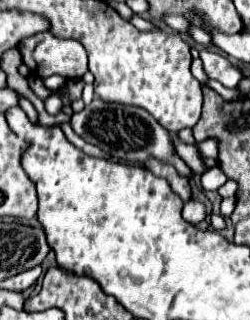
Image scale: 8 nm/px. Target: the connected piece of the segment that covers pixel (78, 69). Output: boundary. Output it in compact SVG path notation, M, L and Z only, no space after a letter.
M36 33L18 45L24 65L38 77L62 75L80 79L88 71L84 47L74 39L56 39L50 33Z

